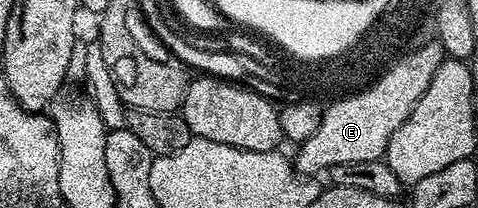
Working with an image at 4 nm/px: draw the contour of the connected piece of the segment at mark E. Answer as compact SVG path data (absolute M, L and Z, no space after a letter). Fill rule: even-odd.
M431 40L416 48L412 57L398 65L394 71L383 78L383 86L378 86L360 100L351 100L345 104L331 101L323 109L320 128L308 136L308 140L297 147L296 169L299 174L318 176L318 173L336 164L357 164L359 160L382 158L388 148L388 140L412 116L412 108L424 96L436 68L440 68L444 52L437 40Z

